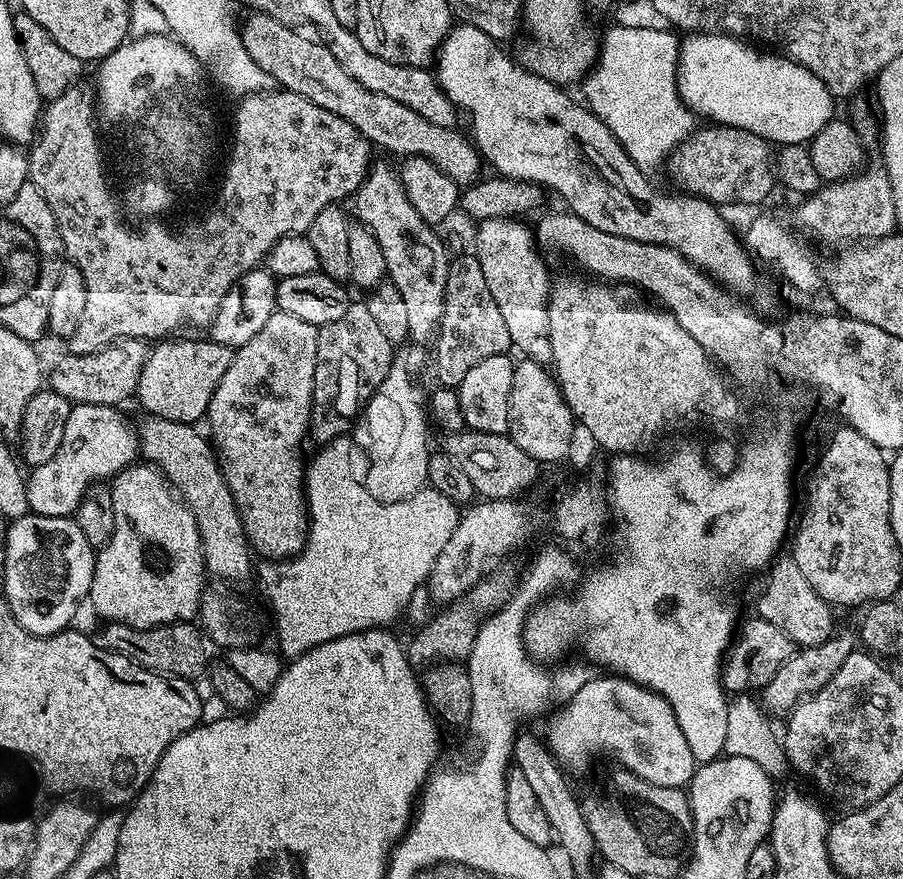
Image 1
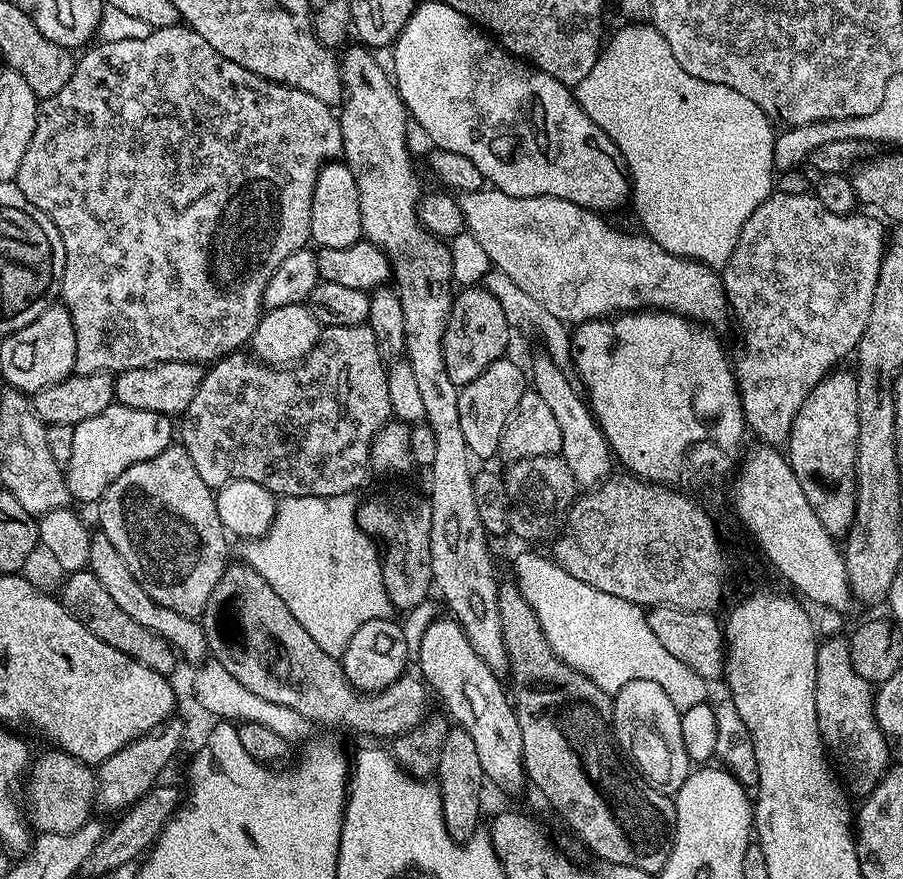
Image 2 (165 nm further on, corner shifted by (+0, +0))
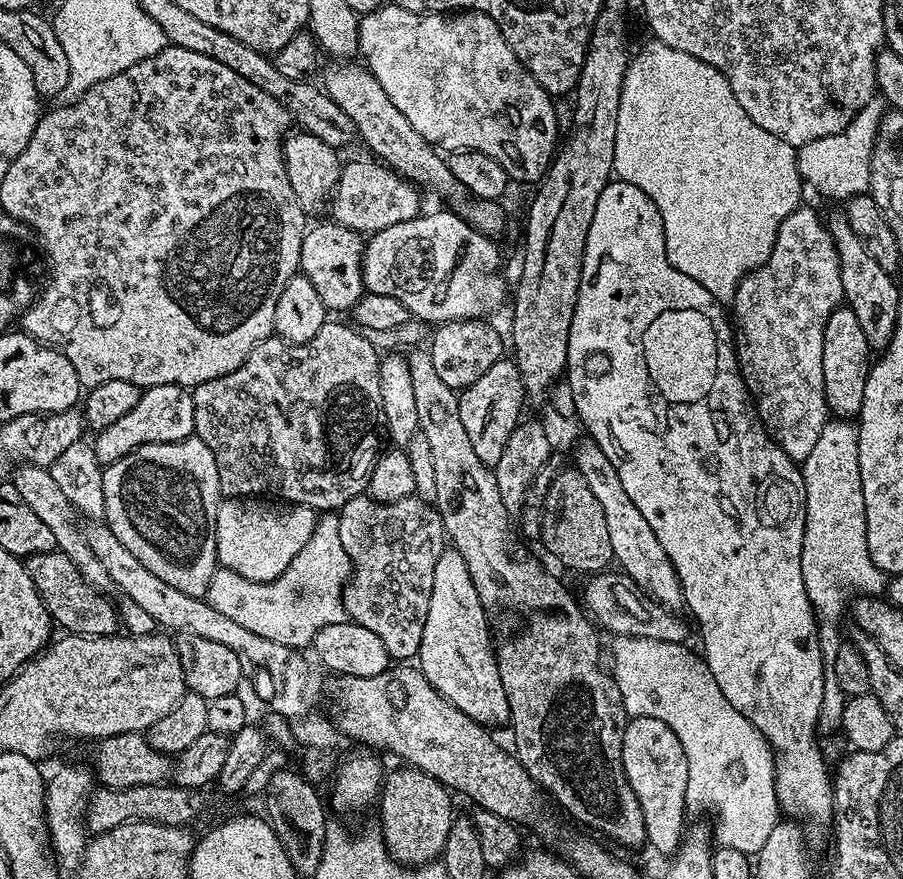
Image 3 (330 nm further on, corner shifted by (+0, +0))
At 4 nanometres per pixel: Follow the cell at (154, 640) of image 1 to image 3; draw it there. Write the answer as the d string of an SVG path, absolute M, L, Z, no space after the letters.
M59 550L40 552L36 556L27 557L26 567L38 594L42 598L57 625L64 627L63 631L78 636L114 636L117 635L117 607L104 598L105 593L96 588Z

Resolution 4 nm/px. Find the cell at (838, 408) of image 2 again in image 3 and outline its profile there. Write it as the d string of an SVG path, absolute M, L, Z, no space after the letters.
M841 306L830 314L826 330L822 334L822 382L828 403L828 411L836 418L856 418L860 415L862 394L866 392L866 378L870 367L870 349L862 326L852 311Z

